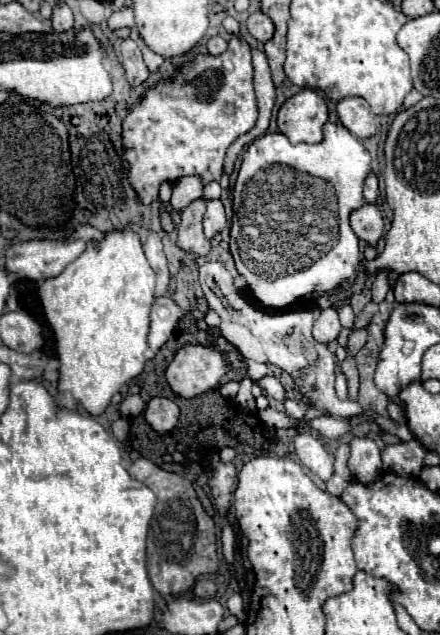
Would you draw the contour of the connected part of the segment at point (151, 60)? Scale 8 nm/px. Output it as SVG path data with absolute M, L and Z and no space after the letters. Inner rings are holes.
M143 46L143 58L145 58L145 64L151 72L157 72L157 68L163 64L163 56L155 54L153 50L149 50L147 46Z

